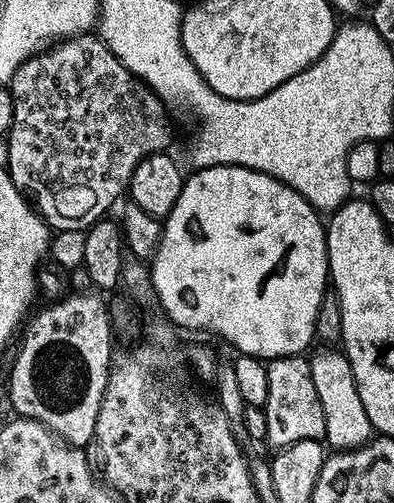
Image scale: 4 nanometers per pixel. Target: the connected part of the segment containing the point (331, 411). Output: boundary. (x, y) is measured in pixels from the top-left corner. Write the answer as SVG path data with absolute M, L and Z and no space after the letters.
M329 347L319 350L321 351L310 356L310 372L317 397L320 398L321 407L325 412L324 440L332 450L351 450L360 447L372 438L375 430L369 421L365 405L361 402L360 391L356 389L351 363L342 350Z

